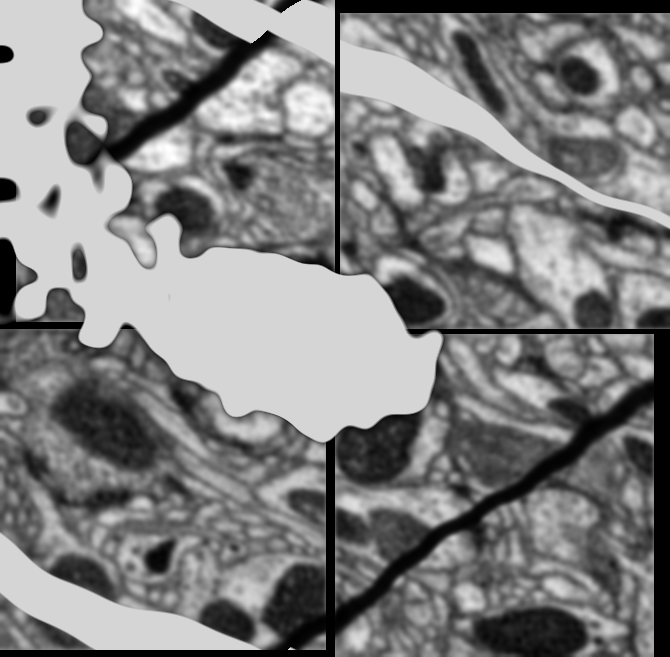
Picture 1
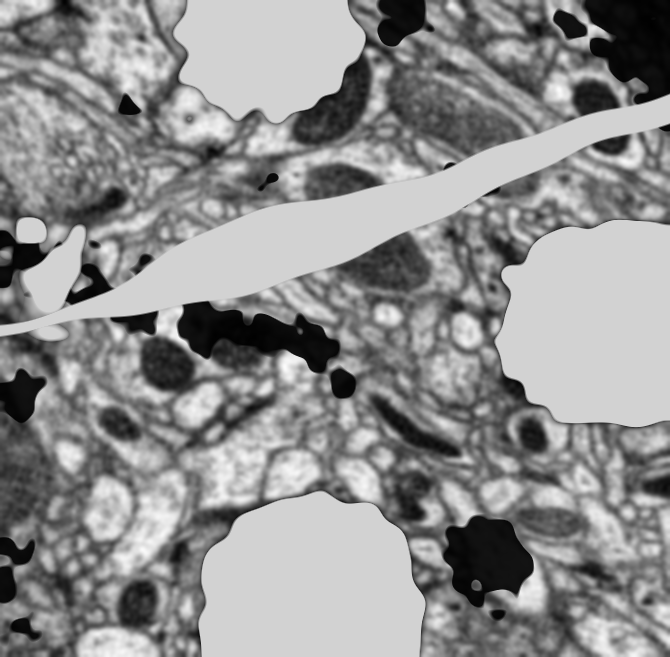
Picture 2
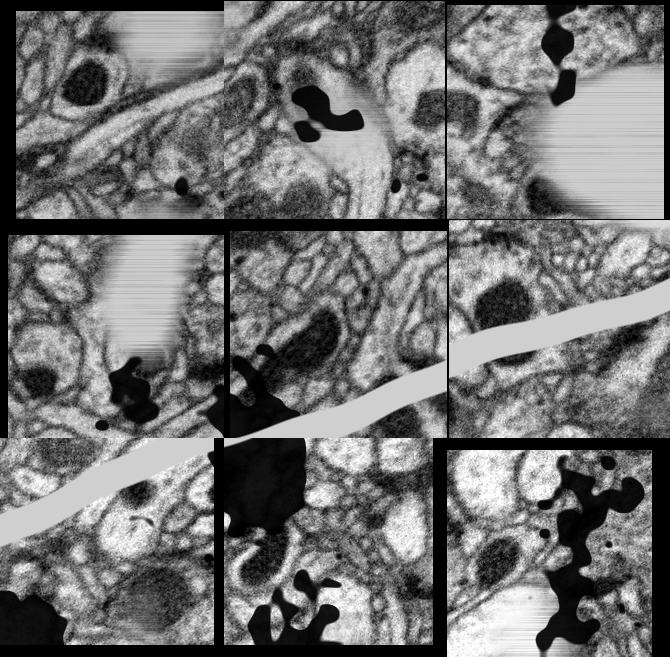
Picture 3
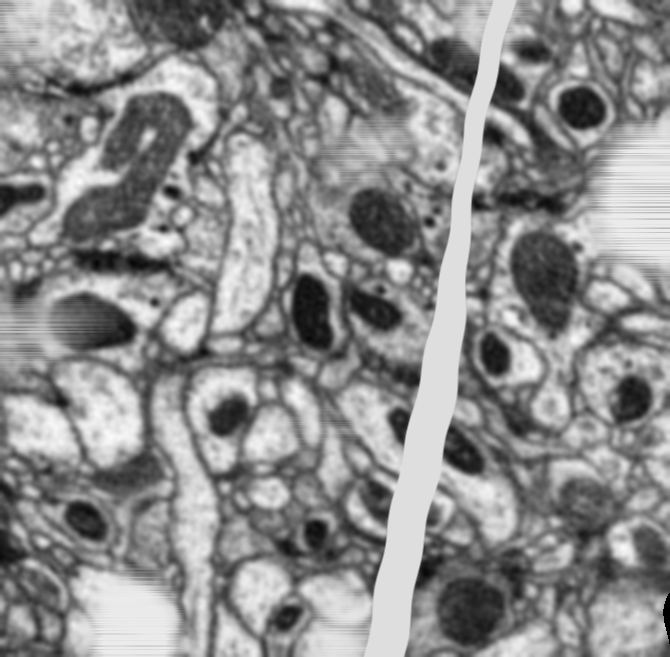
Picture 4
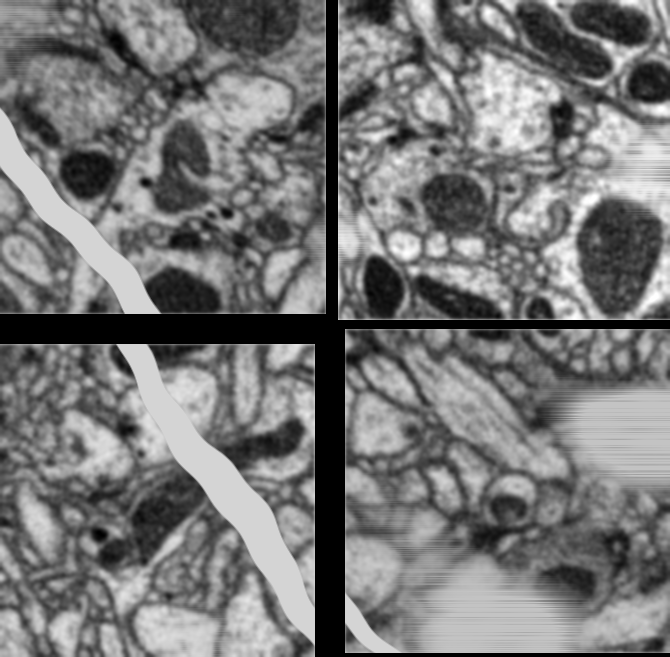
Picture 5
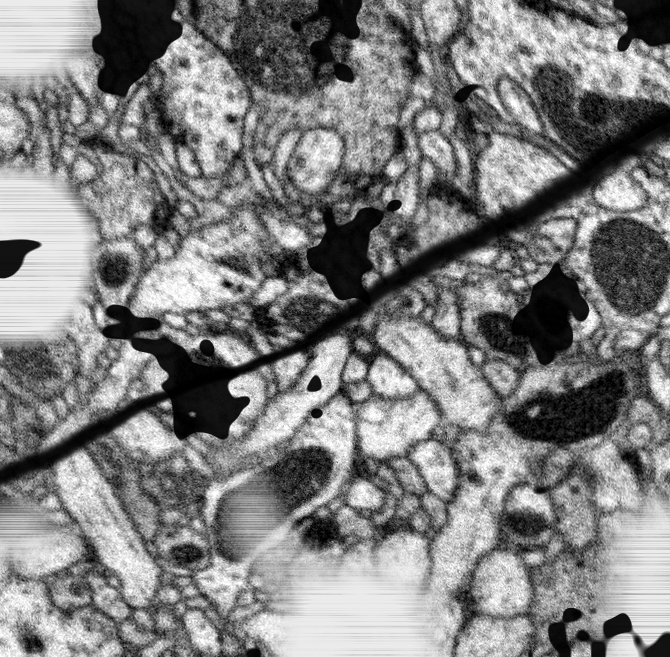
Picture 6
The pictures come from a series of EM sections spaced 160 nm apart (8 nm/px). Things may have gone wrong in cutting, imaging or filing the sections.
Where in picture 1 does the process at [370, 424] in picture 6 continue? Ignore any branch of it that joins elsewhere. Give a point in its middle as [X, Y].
[308, 107]

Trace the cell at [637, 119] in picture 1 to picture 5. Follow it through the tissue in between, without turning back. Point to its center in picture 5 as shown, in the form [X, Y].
[617, 255]

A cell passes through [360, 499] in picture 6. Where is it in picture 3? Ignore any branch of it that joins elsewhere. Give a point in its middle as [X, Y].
[327, 494]

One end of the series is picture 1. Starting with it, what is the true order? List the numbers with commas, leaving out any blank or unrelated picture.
1, 2, 3, 4, 5, 6

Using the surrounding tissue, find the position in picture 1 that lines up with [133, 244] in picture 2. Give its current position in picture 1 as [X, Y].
[187, 548]

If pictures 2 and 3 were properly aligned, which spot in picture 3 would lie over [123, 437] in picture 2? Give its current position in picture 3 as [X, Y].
[544, 402]

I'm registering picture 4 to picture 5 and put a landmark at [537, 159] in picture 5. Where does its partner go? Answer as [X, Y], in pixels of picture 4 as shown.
[446, 179]

